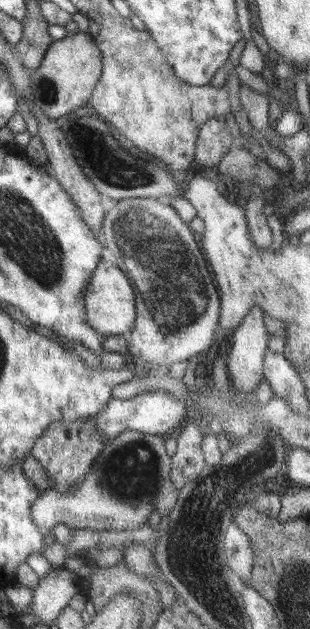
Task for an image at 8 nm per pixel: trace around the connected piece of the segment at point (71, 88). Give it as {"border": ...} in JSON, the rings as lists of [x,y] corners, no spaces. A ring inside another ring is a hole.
{"border":[[[80,30],[67,33],[65,39],[54,40],[48,46],[41,65],[30,73],[32,105],[53,120],[78,111],[86,106],[102,71],[101,49],[93,36]]]}

